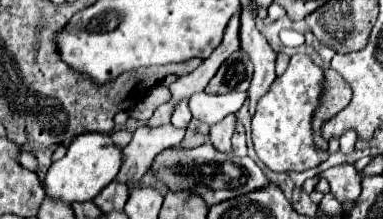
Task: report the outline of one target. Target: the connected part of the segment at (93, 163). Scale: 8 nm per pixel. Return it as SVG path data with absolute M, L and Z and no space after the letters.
M83 133L75 137L63 159L55 161L45 177L47 185L47 195L61 199L65 203L75 203L75 201L91 201L107 183L111 183L117 177L117 171L121 169L123 163L123 151L115 147L109 135L105 133Z

